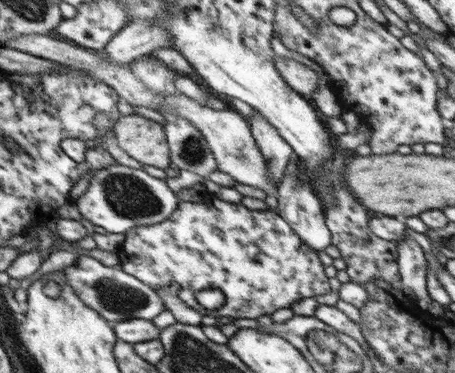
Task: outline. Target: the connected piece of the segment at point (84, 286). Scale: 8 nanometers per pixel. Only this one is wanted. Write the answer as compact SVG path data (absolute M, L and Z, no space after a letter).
M80 256L73 264L64 267L61 271L76 295L112 324L129 319L152 320L166 308L162 299L156 294L156 290L142 283L137 277L126 273L122 267L104 265L94 257Z

